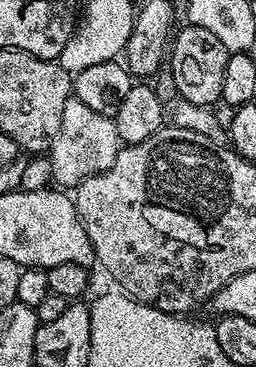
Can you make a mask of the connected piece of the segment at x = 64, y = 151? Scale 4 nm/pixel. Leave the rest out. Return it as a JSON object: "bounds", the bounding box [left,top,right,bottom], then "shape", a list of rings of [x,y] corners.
{"bounds":[48,95,119,187],"shape":[[[72,95],[68,103],[64,103],[64,115],[60,115],[60,131],[56,131],[56,139],[48,150],[53,184],[58,187],[76,187],[84,179],[108,171],[108,167],[116,163],[119,148],[114,118],[100,115],[100,111],[92,111],[92,107],[80,103],[80,99]]]}

